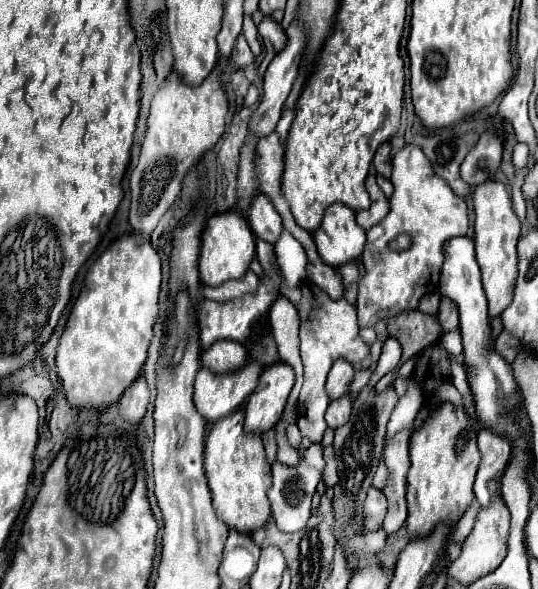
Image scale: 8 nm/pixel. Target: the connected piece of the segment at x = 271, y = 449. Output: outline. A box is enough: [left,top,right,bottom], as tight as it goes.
[261,430,277,464]

